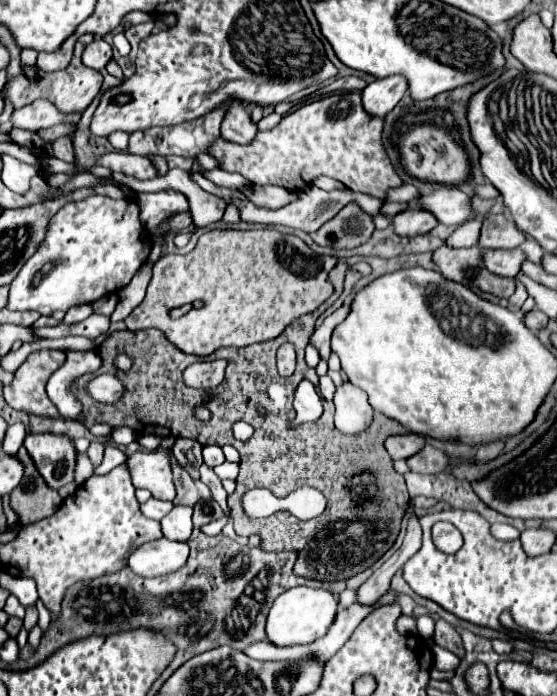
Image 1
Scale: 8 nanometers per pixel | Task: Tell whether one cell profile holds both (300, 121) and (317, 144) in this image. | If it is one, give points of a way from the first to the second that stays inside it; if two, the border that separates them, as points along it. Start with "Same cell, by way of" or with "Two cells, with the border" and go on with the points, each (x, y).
Same cell, by way of (306, 135)

